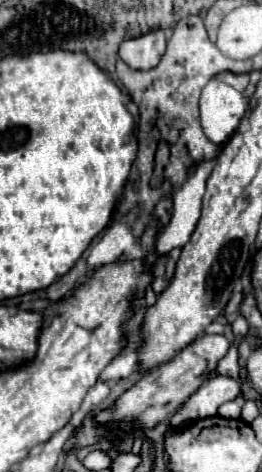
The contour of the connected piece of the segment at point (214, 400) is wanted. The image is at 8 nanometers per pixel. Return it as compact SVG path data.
M209 377L209 381L205 381L205 385L201 385L199 391L195 391L189 401L181 407L181 411L177 415L171 417L171 427L179 427L179 423L183 419L205 419L211 415L217 415L217 409L227 403L233 401L241 395L243 387L241 381L231 379L231 377Z

